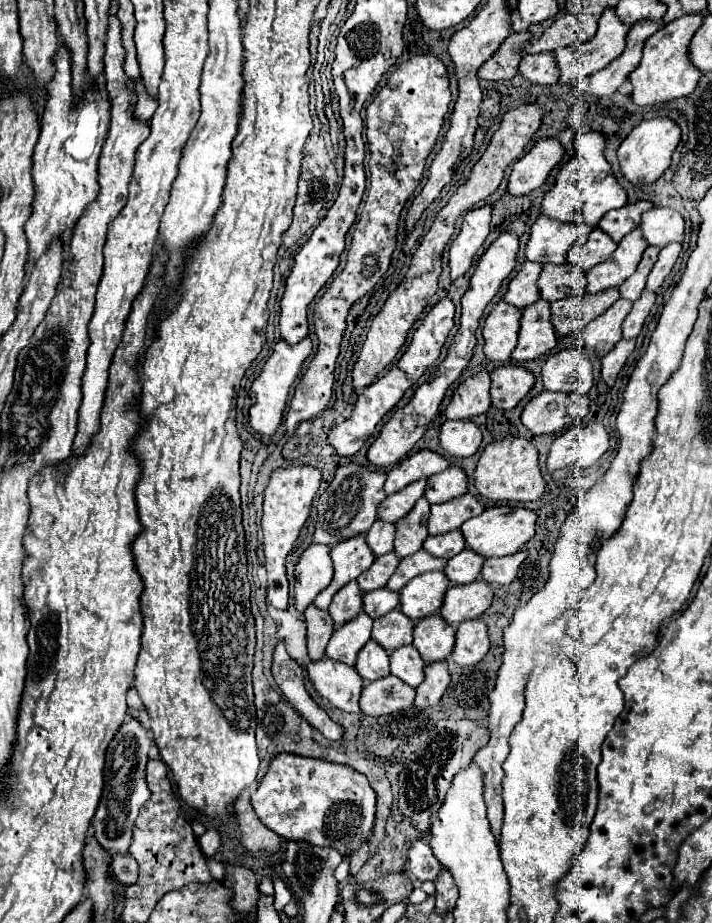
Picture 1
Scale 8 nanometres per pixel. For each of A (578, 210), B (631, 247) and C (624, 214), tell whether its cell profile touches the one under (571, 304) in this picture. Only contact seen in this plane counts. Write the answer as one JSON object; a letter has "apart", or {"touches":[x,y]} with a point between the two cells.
{"A":"apart","B":{"touches":[603,290]},"C":"apart"}

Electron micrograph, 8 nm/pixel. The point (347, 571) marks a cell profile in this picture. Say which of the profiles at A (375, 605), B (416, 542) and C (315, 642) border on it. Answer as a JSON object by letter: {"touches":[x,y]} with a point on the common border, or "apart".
{"A":"apart","B":"apart","C":{"touches":[319,608]}}

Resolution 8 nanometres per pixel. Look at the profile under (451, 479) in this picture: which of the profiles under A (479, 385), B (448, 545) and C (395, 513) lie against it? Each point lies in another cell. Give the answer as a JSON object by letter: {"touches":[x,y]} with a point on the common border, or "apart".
{"A":"apart","B":"apart","C":{"touches":[425,486]}}

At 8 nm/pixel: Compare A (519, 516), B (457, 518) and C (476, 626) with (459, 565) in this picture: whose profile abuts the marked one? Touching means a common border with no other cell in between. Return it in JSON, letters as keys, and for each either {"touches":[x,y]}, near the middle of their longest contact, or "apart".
{"A":{"touches":[476,551]},"B":"apart","C":"apart"}

